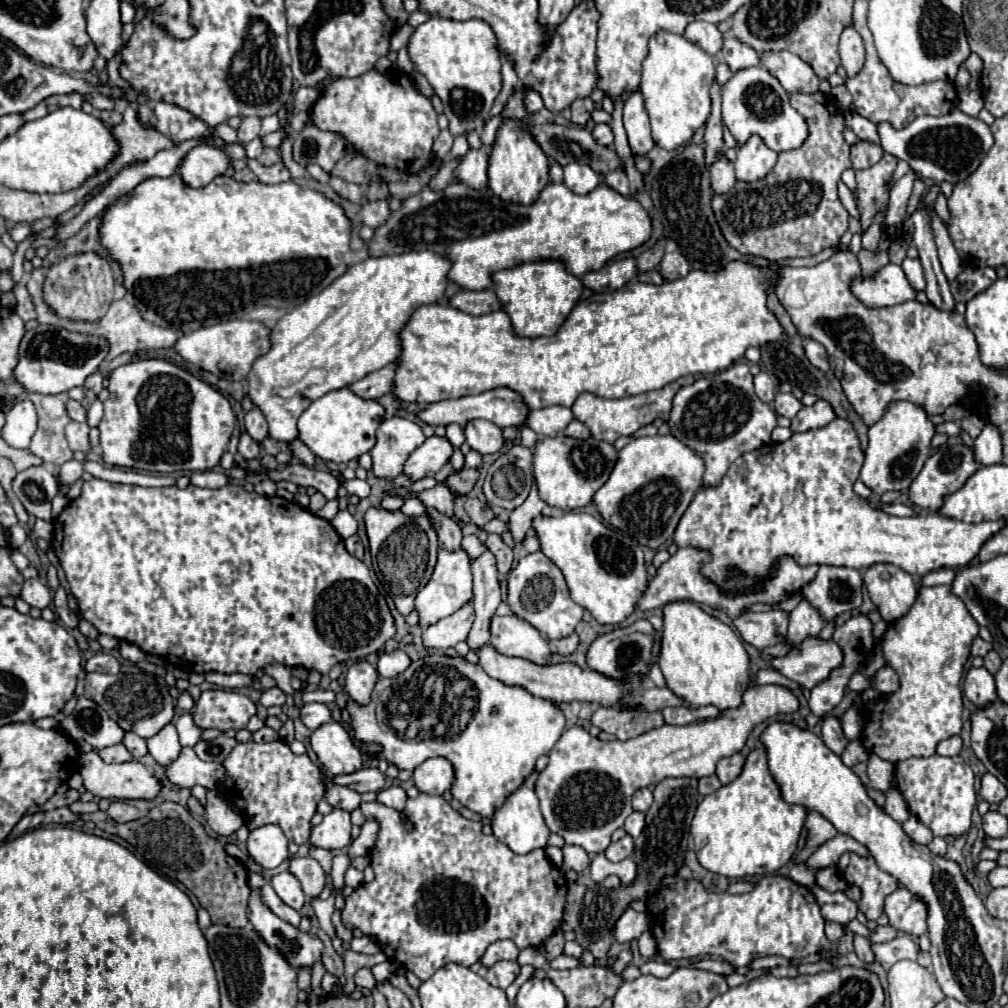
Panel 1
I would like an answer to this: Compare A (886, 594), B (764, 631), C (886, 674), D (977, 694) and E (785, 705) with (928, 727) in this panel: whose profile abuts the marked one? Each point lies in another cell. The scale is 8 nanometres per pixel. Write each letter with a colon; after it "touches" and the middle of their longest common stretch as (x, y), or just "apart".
A: touches (909, 608)
B: apart
C: touches (898, 678)
D: touches (961, 684)
E: apart

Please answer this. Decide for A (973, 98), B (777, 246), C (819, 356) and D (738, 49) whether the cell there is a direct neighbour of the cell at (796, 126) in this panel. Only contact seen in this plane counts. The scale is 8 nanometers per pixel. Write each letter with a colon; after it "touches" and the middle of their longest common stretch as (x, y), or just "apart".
A: apart
B: touches (806, 124)
C: apart
D: touches (746, 68)

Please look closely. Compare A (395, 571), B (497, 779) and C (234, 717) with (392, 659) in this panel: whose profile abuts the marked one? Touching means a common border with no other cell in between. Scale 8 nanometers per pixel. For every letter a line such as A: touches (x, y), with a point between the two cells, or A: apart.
A: apart
B: touches (397, 674)
C: apart

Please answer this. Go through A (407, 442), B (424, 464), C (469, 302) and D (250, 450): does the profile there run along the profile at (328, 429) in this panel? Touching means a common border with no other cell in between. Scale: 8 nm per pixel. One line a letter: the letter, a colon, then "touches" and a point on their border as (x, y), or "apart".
A: touches (375, 434)
B: apart
C: apart
D: apart

